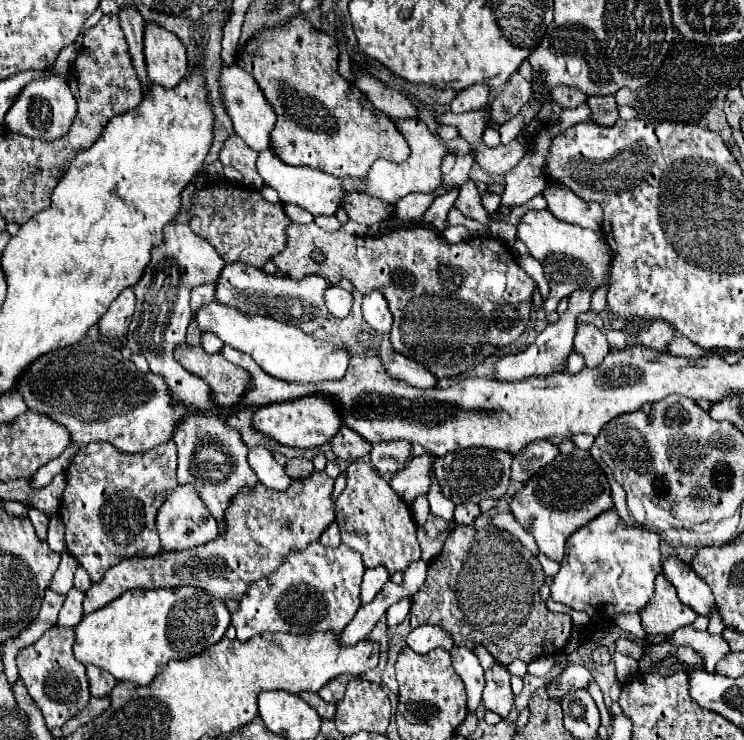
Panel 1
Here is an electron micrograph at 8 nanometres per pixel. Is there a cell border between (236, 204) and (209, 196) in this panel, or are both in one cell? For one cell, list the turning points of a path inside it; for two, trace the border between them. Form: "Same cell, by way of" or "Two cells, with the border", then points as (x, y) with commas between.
Same cell, by way of (210, 201)

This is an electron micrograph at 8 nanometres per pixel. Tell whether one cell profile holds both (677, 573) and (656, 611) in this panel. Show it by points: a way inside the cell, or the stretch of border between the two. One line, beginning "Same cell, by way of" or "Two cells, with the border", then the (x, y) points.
Two cells, with the border (661, 572), (676, 588), (678, 597), (688, 607), (691, 607), (697, 613), (697, 616)

